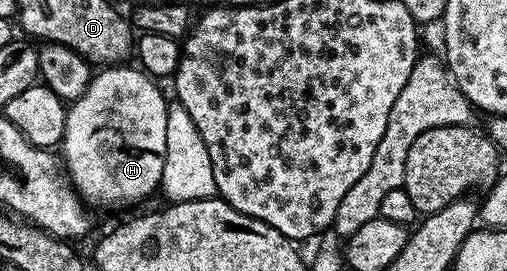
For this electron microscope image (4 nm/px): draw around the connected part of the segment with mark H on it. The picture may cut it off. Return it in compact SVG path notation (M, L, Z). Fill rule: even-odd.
M107 66L102 70L96 71L92 75L89 86L85 90L85 94L77 101L74 101L67 108L67 121L65 122L65 134L61 141L61 149L63 148L63 160L65 170L71 177L76 191L83 197L88 205L105 208L113 208L117 204L133 204L137 200L143 200L151 191L158 189L163 182L163 171L165 170L165 150L167 143L165 142L165 130L167 129L167 106L169 103L168 97L163 97L163 92L158 88L156 81L148 76L146 72L140 70L138 67L132 66Z

